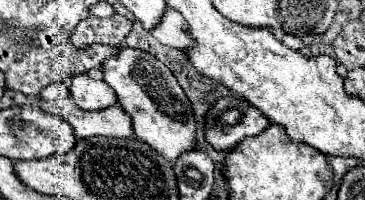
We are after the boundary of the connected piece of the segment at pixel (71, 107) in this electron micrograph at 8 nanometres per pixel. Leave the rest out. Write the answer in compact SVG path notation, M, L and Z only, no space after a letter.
M64 98L54 102L40 100L38 108L66 120L74 128L78 138L90 138L90 136L132 138L134 136L132 120L124 112L124 108L120 108L120 104L114 104L112 108L88 112L88 110L80 110L72 98Z

